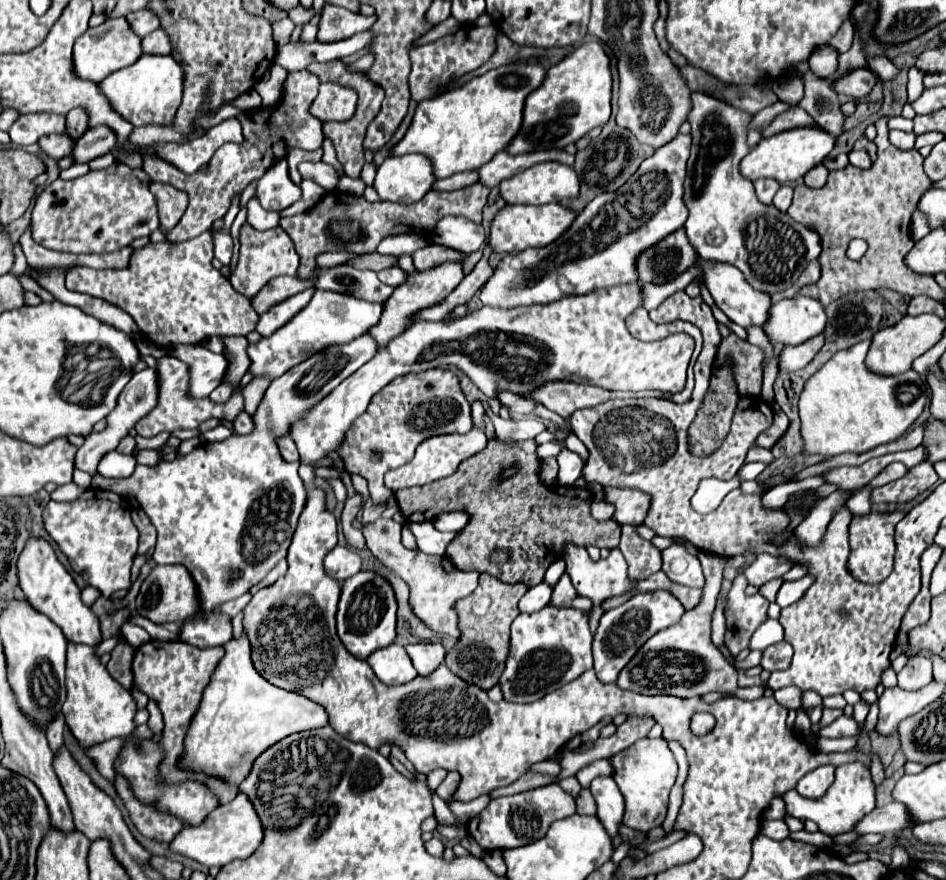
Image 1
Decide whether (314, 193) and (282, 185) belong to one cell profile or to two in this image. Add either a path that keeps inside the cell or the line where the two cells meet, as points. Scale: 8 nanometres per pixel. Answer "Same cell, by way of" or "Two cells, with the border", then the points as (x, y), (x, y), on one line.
Two cells, with the border (282, 212), (284, 209), (290, 208), (294, 203), (296, 203), (296, 201), (300, 200), (300, 197), (302, 197), (302, 188), (300, 187), (300, 185)

